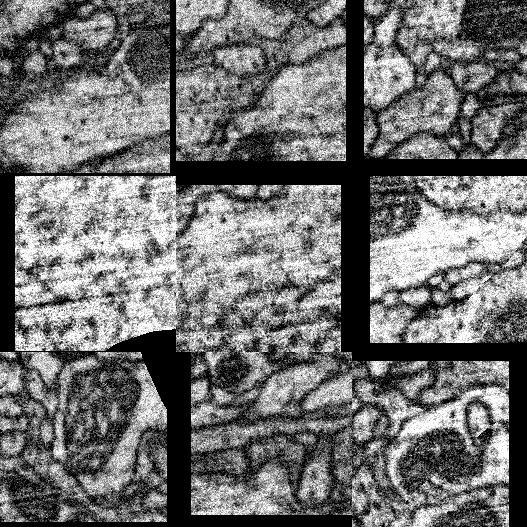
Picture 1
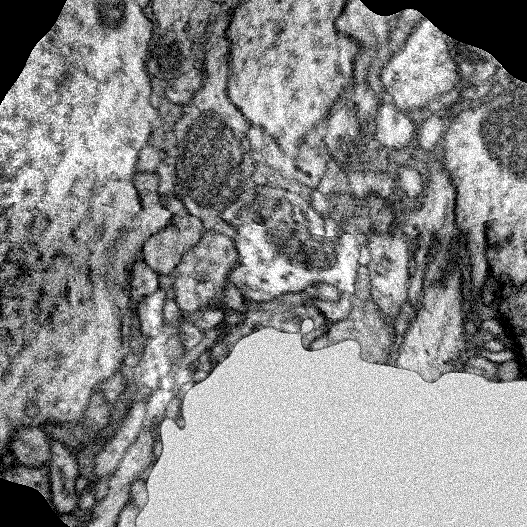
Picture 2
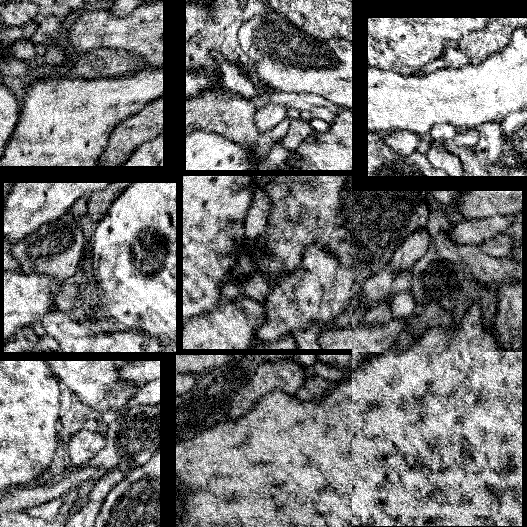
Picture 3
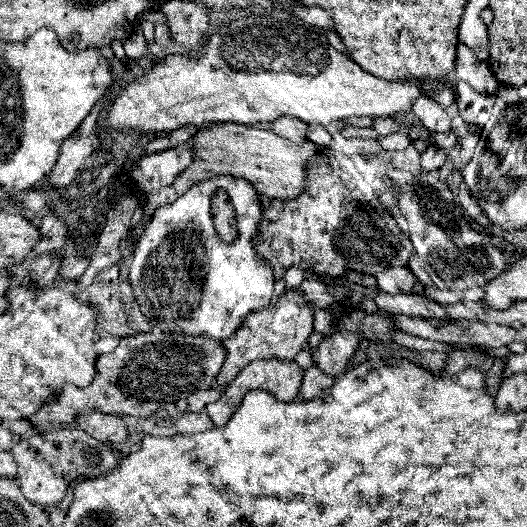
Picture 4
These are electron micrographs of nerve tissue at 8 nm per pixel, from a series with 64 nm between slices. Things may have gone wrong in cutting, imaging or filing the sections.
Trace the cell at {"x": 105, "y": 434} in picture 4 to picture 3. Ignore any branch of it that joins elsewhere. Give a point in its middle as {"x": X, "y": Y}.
{"x": 86, "y": 444}

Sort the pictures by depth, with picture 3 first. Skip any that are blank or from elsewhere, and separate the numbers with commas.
3, 1, 4, 2

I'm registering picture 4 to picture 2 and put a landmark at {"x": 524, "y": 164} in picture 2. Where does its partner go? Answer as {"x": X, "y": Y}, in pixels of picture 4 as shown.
{"x": 14, "y": 87}

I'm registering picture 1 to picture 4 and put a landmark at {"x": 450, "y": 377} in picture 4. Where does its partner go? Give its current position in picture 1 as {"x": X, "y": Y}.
{"x": 247, "y": 482}

